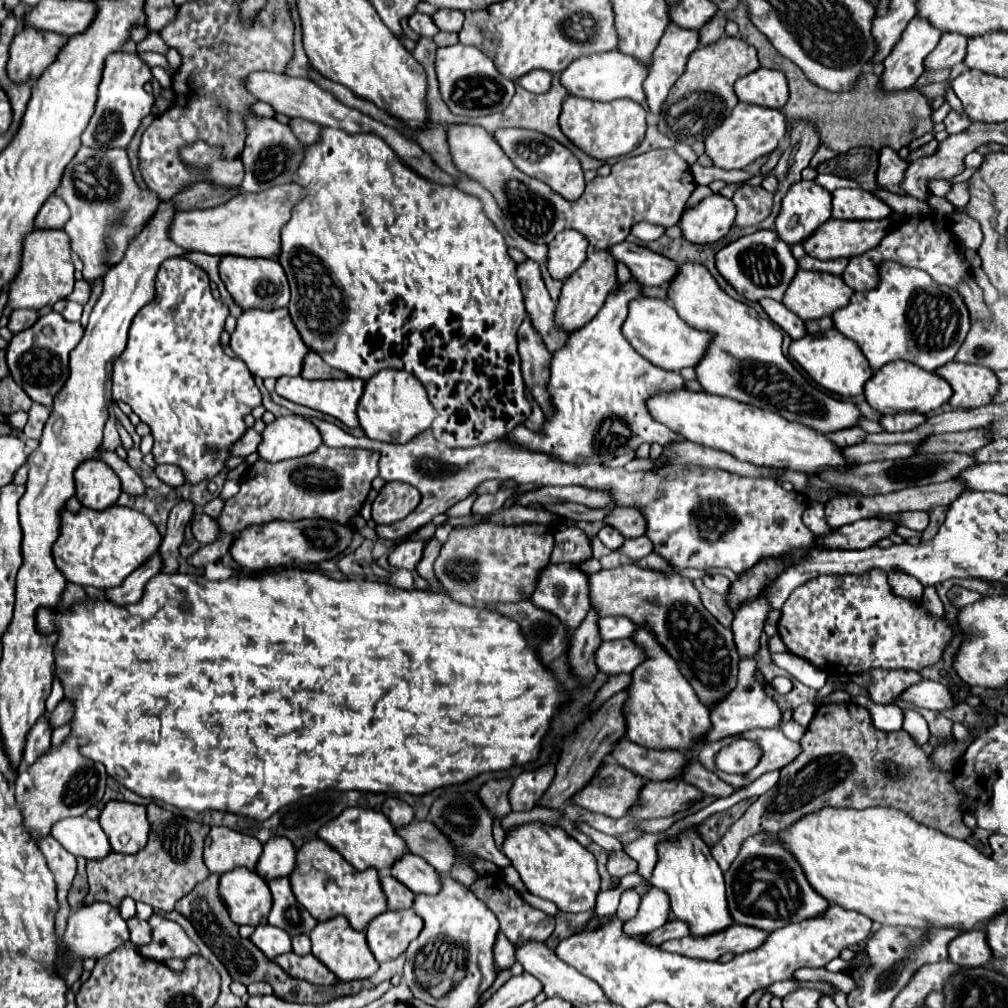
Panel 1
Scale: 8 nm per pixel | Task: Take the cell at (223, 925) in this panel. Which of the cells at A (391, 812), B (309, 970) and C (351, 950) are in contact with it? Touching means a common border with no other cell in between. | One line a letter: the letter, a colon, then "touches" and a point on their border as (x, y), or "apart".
A: apart
B: touches (303, 979)
C: touches (354, 979)

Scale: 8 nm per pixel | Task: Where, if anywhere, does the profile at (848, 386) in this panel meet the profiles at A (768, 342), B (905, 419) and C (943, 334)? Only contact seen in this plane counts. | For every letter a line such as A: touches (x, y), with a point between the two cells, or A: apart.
A: touches (824, 389)
B: apart
C: touches (857, 346)

